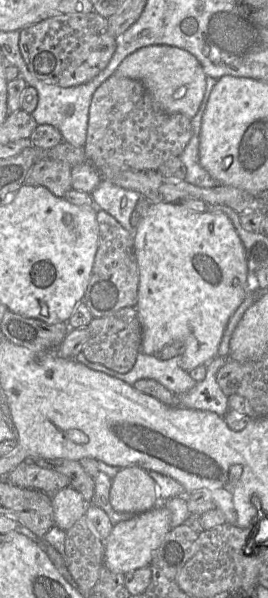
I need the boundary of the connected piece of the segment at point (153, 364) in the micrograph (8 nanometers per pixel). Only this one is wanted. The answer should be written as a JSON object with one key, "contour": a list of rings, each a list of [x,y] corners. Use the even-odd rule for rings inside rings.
{"contour":[[[139,351],[133,368],[127,373],[118,373],[101,364],[92,363],[86,359],[82,352],[77,355],[77,358],[75,360],[86,367],[122,380],[131,386],[140,379],[152,379],[173,394],[180,395],[191,390],[197,383],[187,371],[180,367],[182,354],[169,360],[161,360],[155,355],[146,355]]]}

